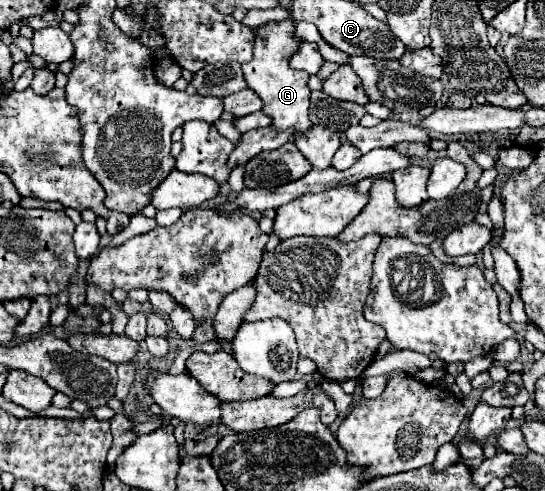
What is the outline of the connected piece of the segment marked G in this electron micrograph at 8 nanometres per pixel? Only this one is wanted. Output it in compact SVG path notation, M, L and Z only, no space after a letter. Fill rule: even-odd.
M292 18L262 24L256 30L252 62L242 64L242 70L244 70L248 88L254 90L264 102L262 112L272 116L272 120L274 120L272 126L276 130L294 128L296 132L302 132L312 126L312 122L308 118L308 106L310 106L308 78L310 76L308 76L308 72L290 68L290 56L294 56L302 44L302 40L294 36L294 28L296 28L296 22Z

